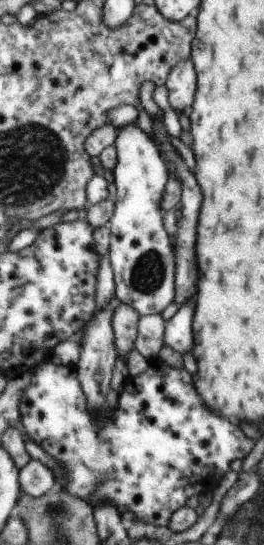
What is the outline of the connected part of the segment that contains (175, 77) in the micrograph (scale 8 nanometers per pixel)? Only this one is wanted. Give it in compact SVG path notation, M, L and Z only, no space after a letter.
M192 59L180 61L172 69L166 89L169 91L170 105L178 115L187 107L192 107L198 90L198 73Z

